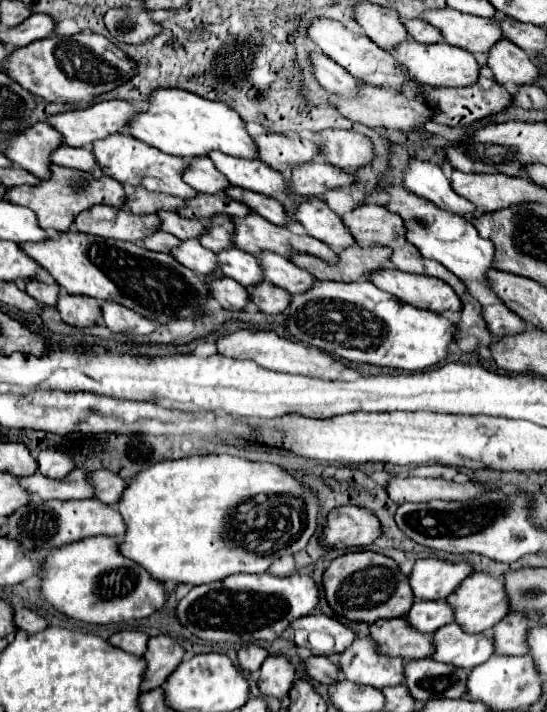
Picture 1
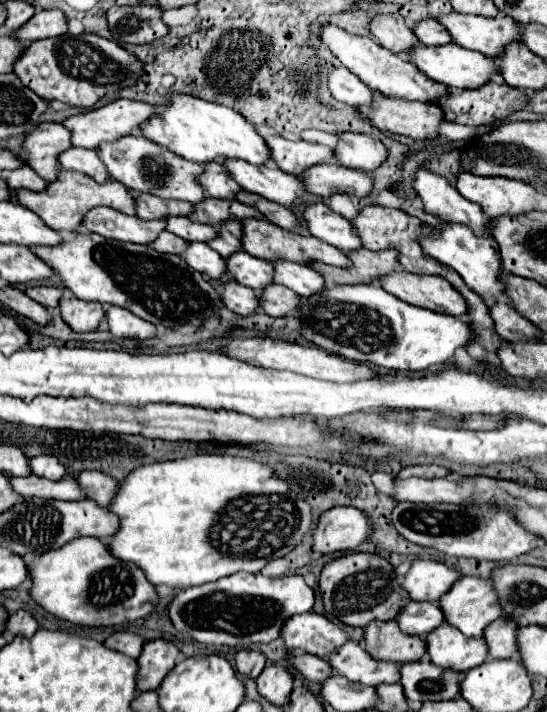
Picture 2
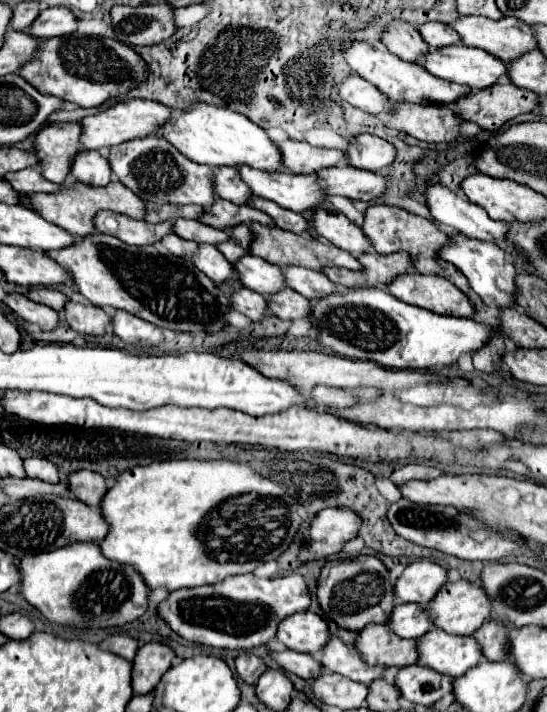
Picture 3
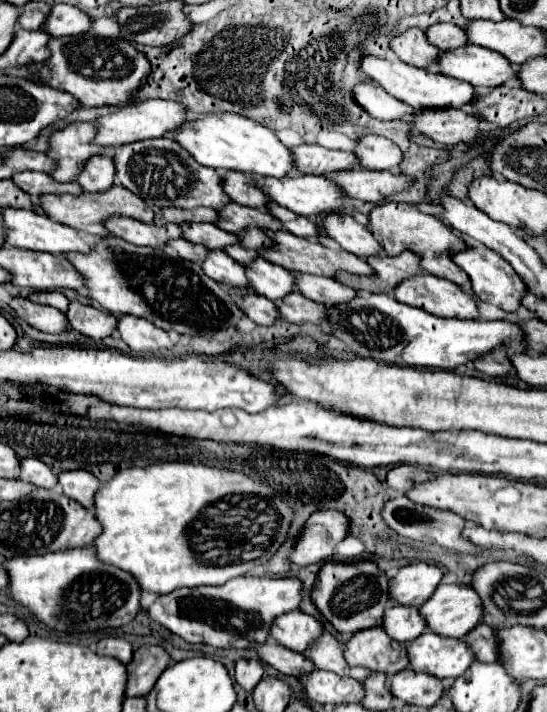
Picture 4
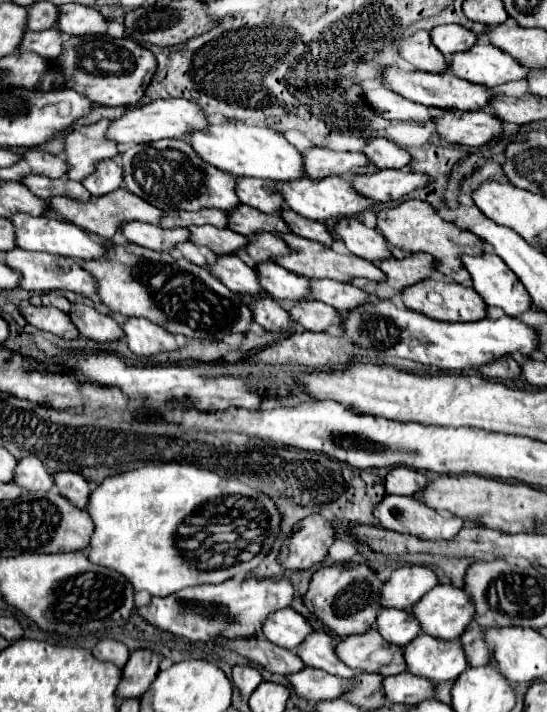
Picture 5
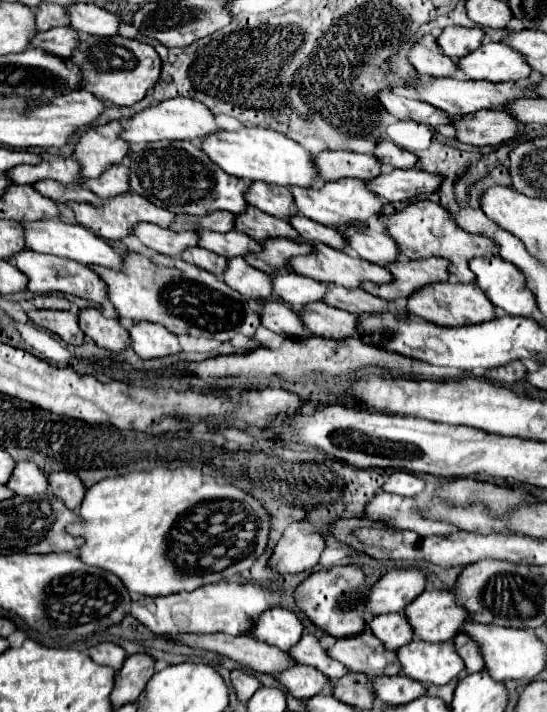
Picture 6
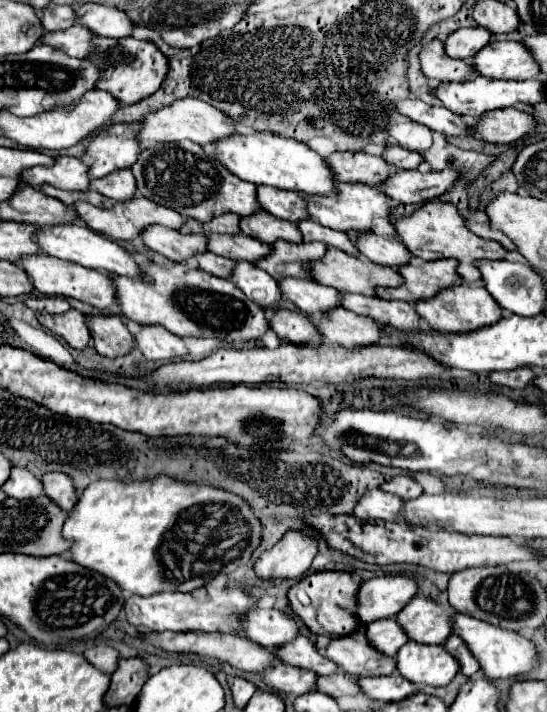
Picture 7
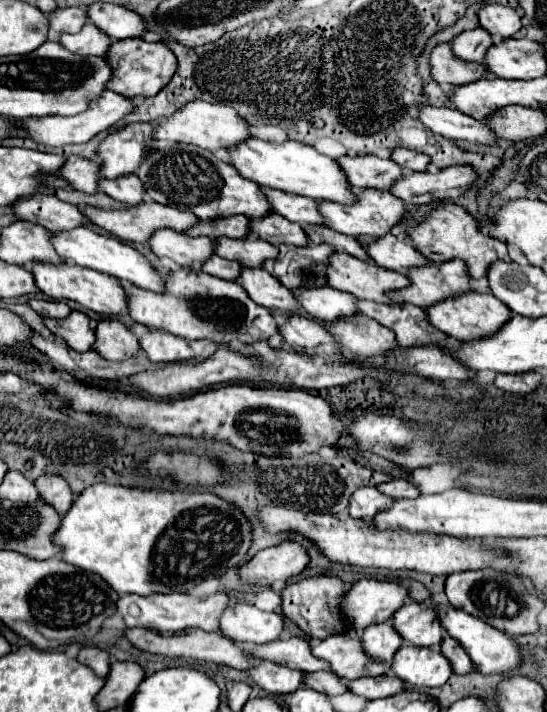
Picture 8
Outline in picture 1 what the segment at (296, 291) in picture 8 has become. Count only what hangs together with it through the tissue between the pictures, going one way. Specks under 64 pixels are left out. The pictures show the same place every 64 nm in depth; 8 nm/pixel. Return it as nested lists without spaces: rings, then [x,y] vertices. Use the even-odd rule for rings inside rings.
[[[224,248],[216,254],[216,270],[222,276],[234,278],[236,282],[240,282],[242,286],[254,286],[258,282],[264,280],[258,260],[238,248]]]

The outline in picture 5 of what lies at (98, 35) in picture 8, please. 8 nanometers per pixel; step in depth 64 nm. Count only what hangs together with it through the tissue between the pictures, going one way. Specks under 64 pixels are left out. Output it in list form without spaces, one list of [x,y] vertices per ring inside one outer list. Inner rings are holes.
[[[54,28],[50,30],[42,30],[42,32],[24,32],[24,38],[16,50],[16,54],[24,54],[24,52],[36,52],[38,56],[46,58],[46,60],[54,60],[60,54],[60,44],[62,44],[64,36],[62,32],[56,32]]]

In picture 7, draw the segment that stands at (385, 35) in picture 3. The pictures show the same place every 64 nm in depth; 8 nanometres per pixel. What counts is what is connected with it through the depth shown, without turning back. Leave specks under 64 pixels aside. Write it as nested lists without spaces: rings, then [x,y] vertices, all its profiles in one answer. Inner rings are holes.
[[[434,38],[418,54],[420,68],[426,78],[434,78],[436,82],[450,82],[450,80],[464,80],[468,74],[472,74],[472,66],[468,60],[454,60],[446,56],[442,46],[444,44]]]

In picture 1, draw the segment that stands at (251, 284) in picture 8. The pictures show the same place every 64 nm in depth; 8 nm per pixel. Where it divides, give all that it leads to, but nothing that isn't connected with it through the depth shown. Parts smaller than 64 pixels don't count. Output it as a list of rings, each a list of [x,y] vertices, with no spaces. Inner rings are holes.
[[[184,240],[180,246],[172,248],[168,254],[172,254],[174,260],[178,260],[186,268],[190,268],[202,276],[208,276],[216,270],[216,260],[214,260],[216,254],[212,250],[202,248],[198,240]]]

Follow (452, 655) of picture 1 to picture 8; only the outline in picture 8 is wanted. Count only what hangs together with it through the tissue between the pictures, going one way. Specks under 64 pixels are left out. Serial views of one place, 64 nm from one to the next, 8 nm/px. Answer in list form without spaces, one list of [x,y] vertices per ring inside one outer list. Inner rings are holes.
[[[402,644],[392,660],[392,670],[408,686],[444,686],[446,680],[454,674],[450,660],[430,646],[412,646]]]

